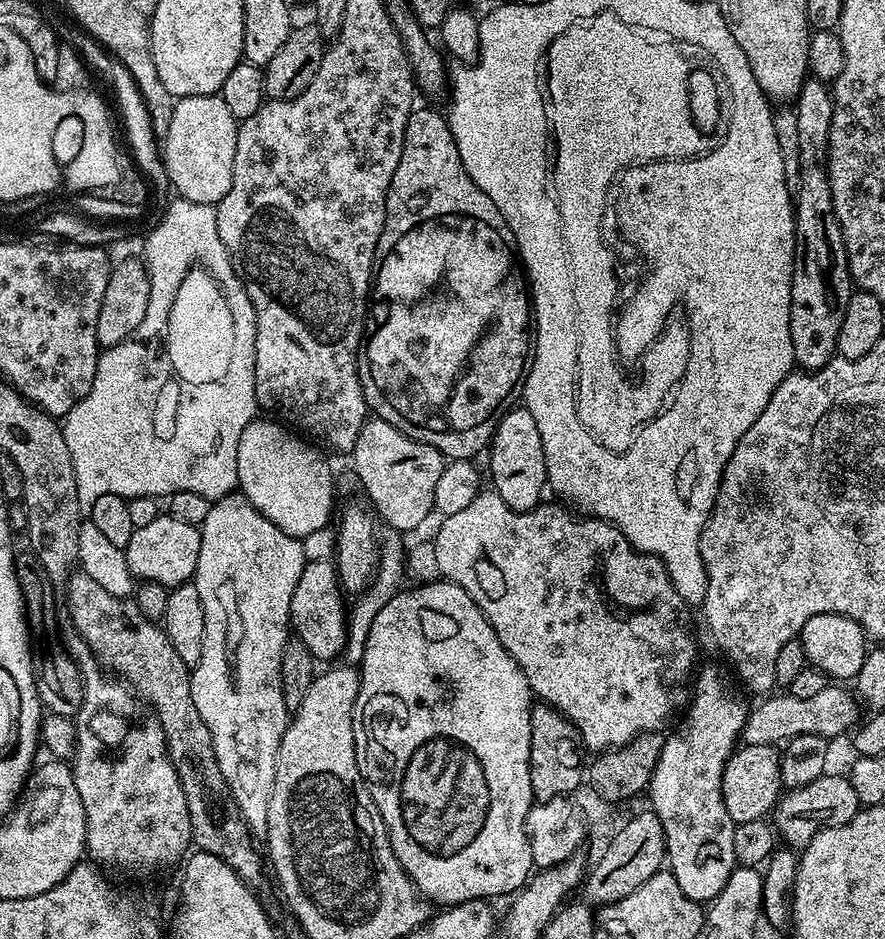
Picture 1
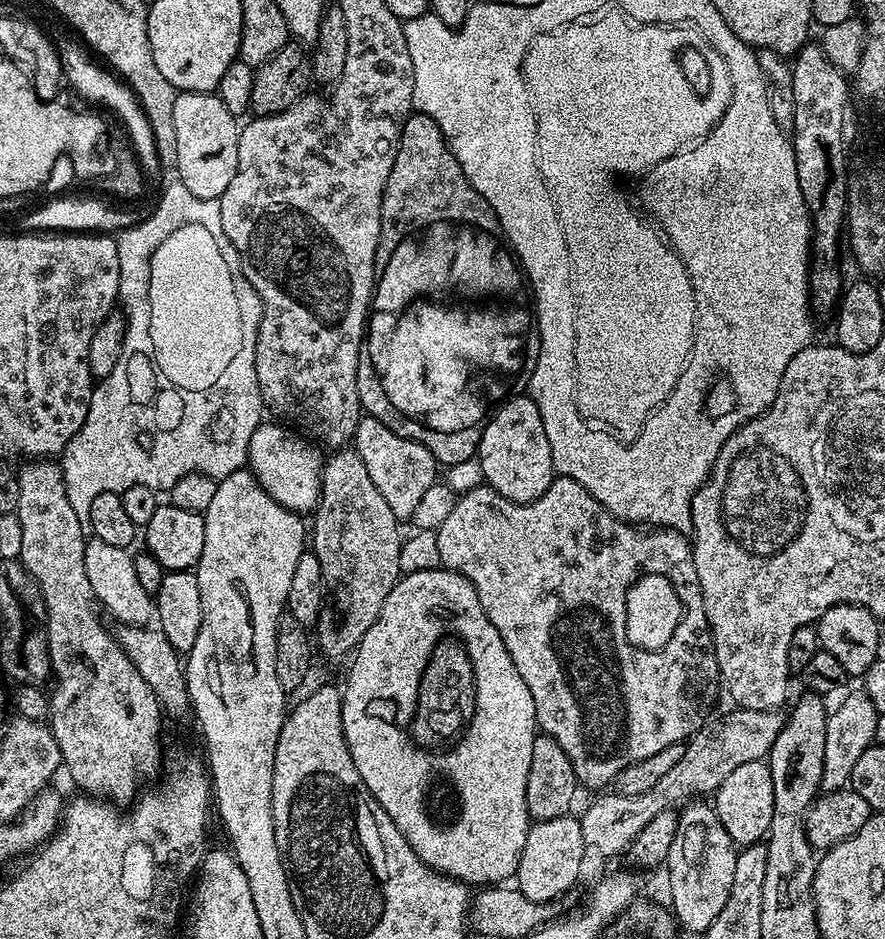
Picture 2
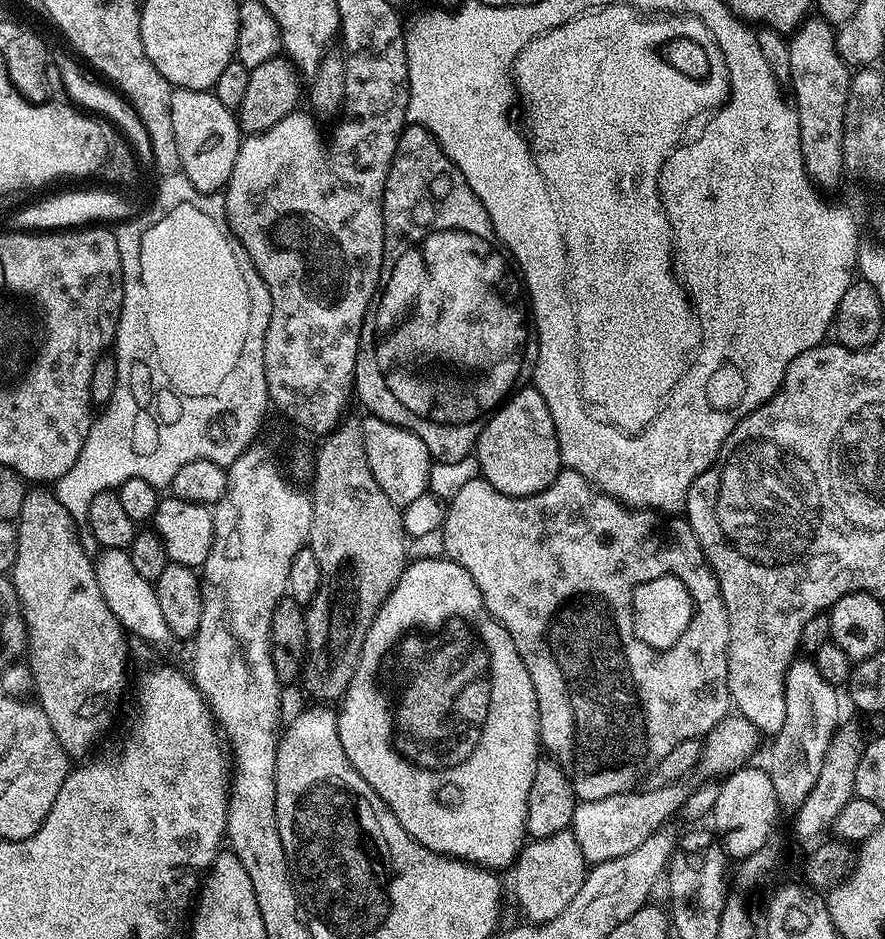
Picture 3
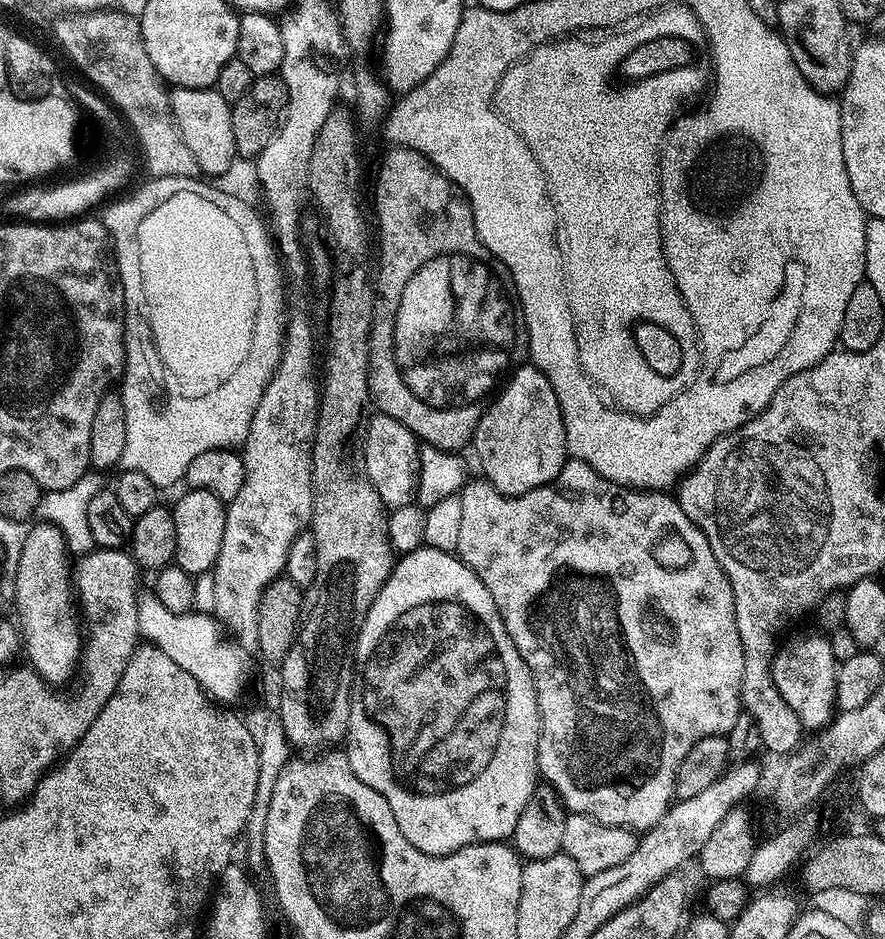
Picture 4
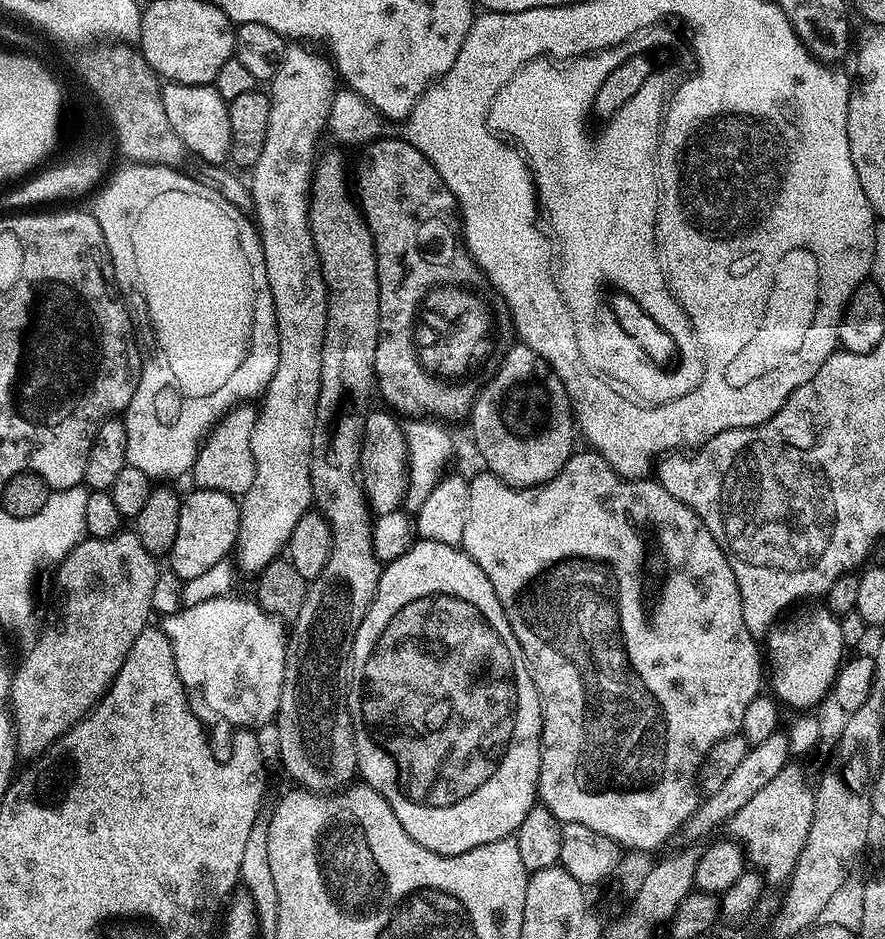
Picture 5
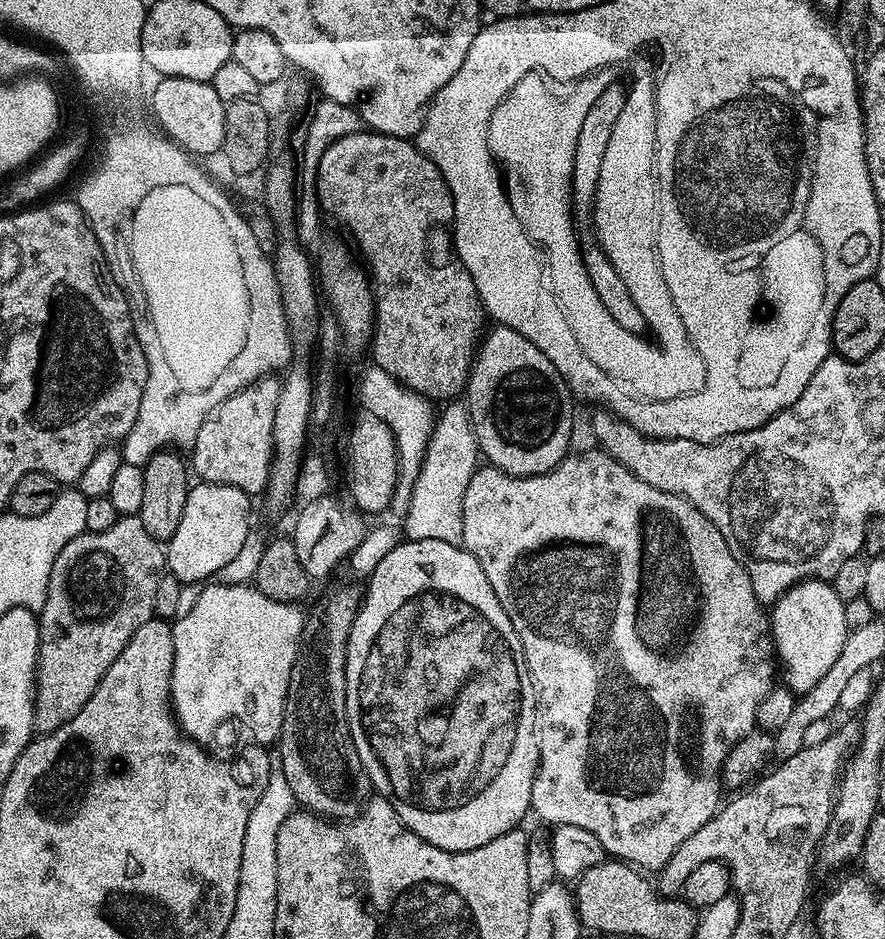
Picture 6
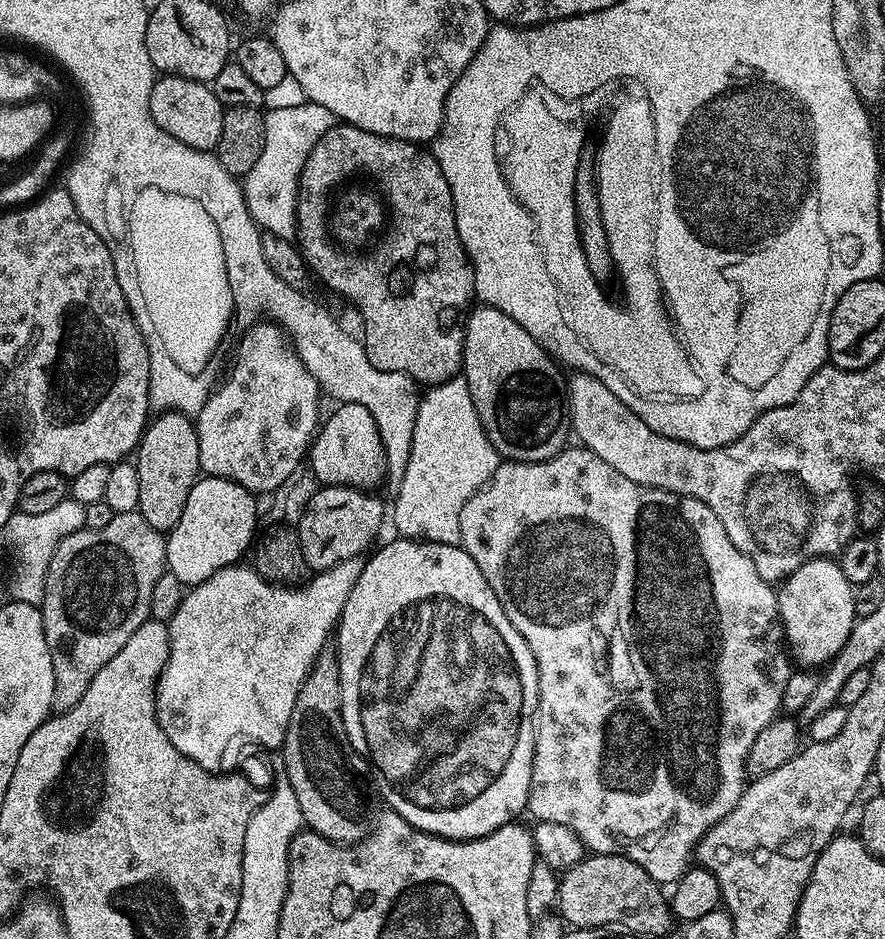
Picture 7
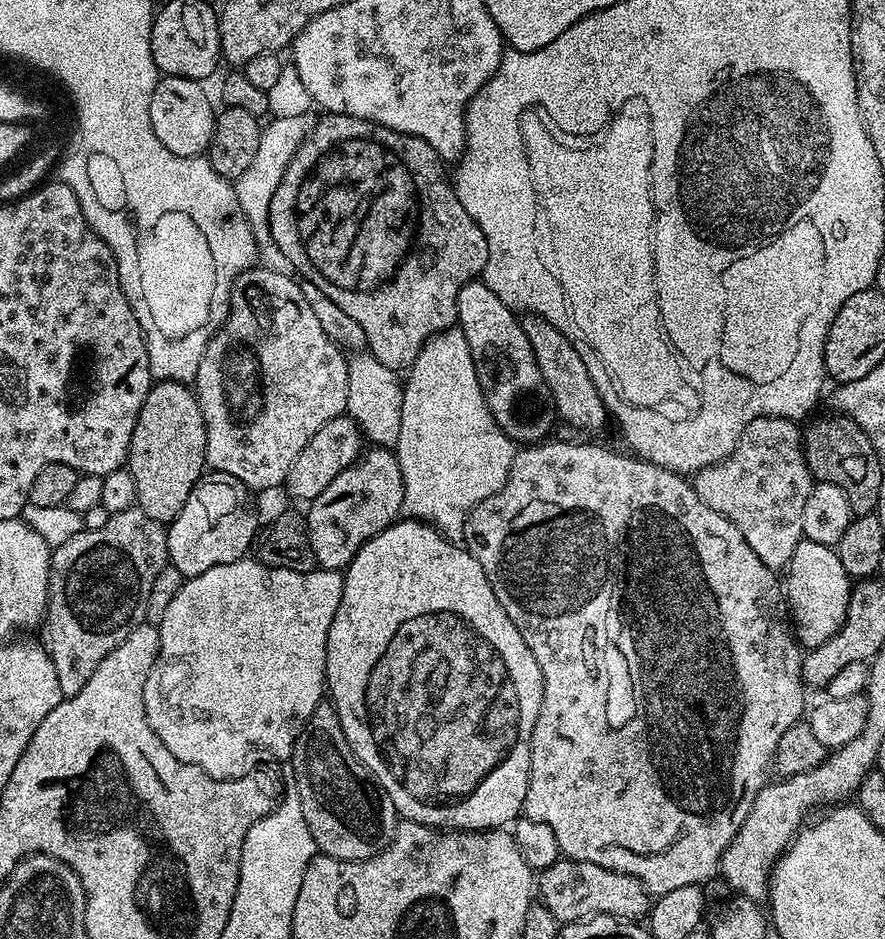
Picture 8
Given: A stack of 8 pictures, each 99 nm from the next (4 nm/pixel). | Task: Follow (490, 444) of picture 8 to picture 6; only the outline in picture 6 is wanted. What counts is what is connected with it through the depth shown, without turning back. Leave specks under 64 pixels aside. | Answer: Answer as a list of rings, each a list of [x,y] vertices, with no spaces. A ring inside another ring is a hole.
[[[452,402],[447,405],[448,408],[444,413],[442,411],[435,417],[435,421],[432,425],[432,436],[429,438],[428,448],[425,451],[425,458],[422,462],[421,472],[418,474],[417,481],[414,482],[414,490],[410,495],[409,512],[402,518],[402,532],[409,540],[433,540],[434,542],[450,542],[451,544],[463,545],[464,535],[462,534],[462,502],[464,501],[464,495],[466,494],[466,486],[470,486],[470,478],[475,474],[478,467],[478,449],[476,446],[476,436],[472,433],[472,417],[468,415],[467,407],[463,403]]]

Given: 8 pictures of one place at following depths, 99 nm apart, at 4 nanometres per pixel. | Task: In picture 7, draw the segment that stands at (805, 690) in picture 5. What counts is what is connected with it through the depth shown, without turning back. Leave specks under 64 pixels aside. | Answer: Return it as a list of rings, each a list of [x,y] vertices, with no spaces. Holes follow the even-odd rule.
[[[832,558],[807,560],[798,570],[789,574],[787,580],[779,585],[776,601],[780,607],[780,622],[784,625],[784,639],[790,649],[790,656],[797,665],[812,670],[821,664],[827,665],[846,646],[846,638],[850,638],[850,630],[856,625],[854,585],[842,574],[839,563]]]

